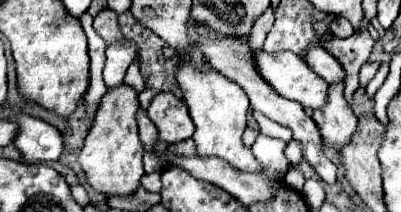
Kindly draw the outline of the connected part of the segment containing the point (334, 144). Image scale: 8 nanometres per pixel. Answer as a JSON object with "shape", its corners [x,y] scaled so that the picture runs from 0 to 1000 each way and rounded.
{"shape":[[[823,401],[823,458],[813,514],[788,514],[778,533],[783,580],[798,608],[803,675],[813,703],[828,703],[833,722],[848,722],[878,656],[878,627],[888,618],[888,542],[858,476],[858,401]]]}

